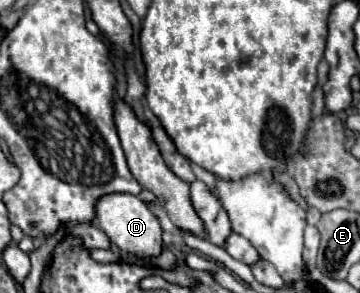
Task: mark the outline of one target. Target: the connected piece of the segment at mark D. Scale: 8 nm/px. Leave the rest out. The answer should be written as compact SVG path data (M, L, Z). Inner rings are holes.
M107 194L97 202L97 226L109 236L109 240L125 254L133 254L137 258L159 256L163 250L163 230L159 226L157 216L131 194Z

